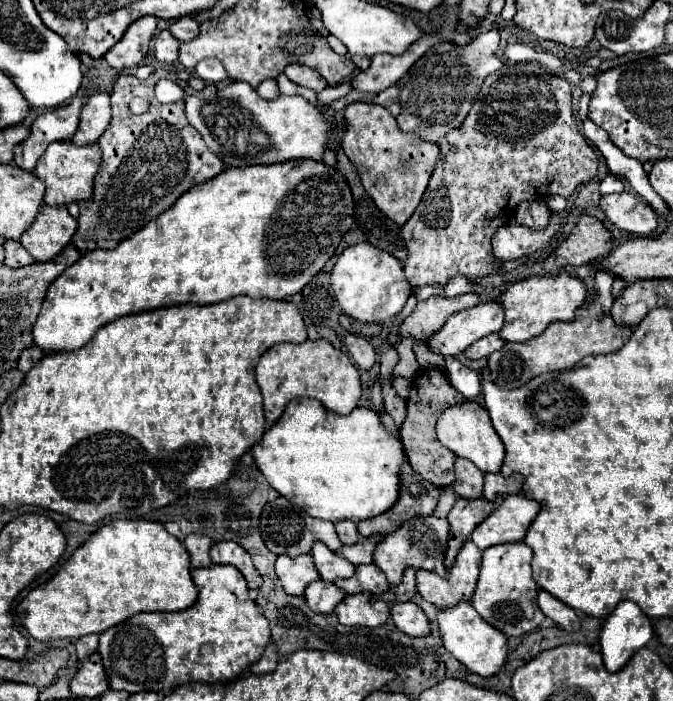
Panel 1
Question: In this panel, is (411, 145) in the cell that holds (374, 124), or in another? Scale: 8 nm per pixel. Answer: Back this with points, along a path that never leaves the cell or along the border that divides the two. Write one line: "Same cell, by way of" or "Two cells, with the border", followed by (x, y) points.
Same cell, by way of (395, 144)

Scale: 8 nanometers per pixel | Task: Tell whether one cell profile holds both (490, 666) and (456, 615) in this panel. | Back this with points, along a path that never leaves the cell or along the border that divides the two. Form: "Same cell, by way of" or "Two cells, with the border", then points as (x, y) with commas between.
Same cell, by way of (467, 642)

